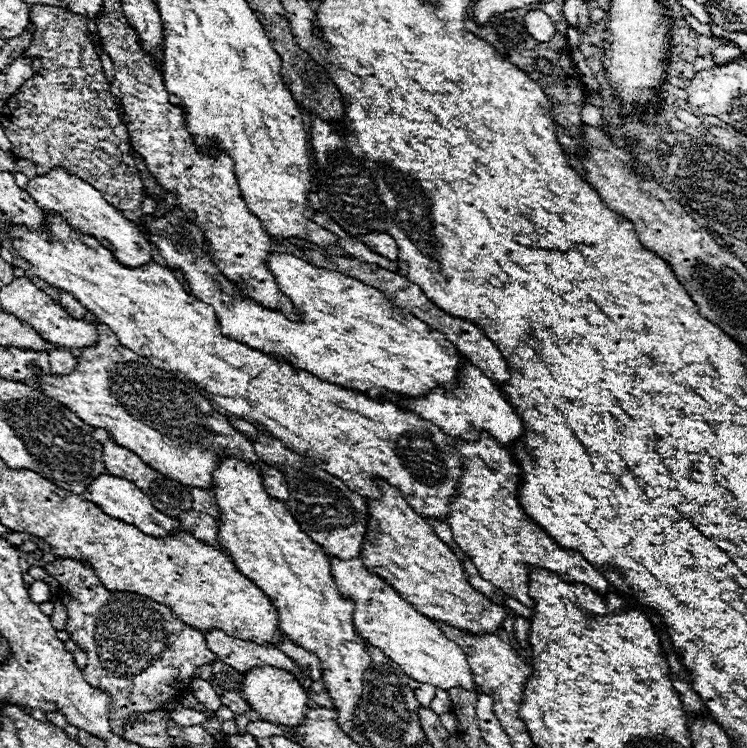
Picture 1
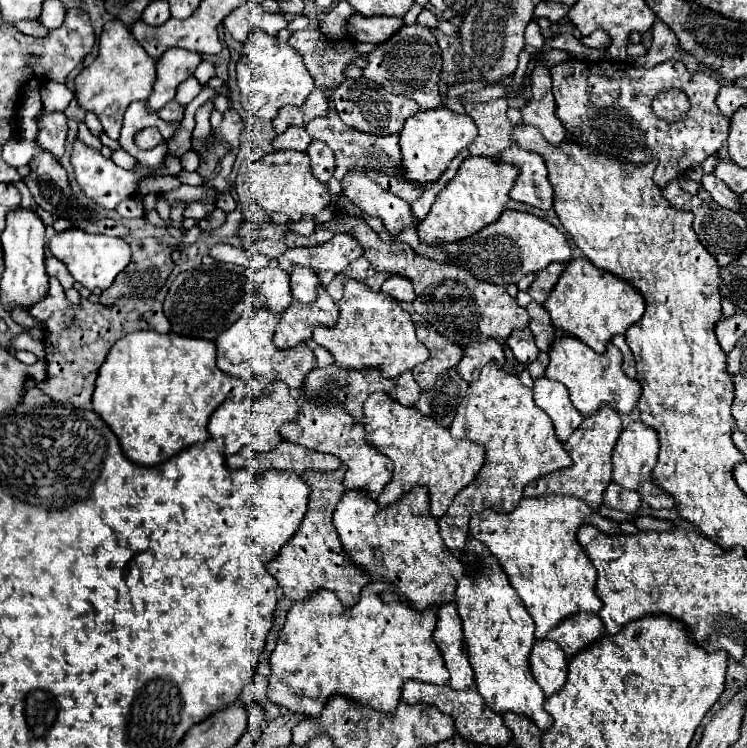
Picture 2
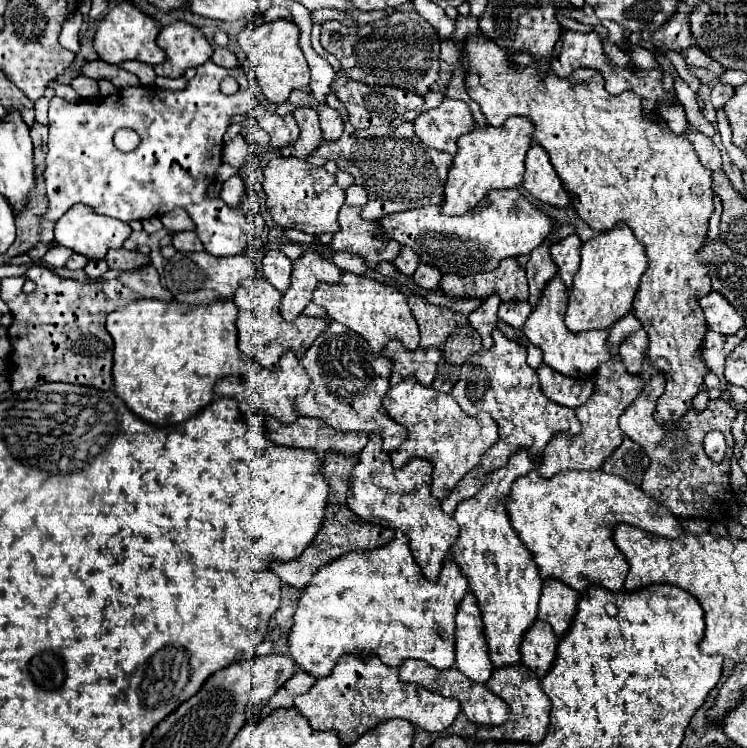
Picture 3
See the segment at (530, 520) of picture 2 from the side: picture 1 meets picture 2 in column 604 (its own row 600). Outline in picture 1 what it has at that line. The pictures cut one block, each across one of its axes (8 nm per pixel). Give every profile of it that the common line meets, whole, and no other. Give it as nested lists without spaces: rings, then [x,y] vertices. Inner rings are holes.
[[[482,432],[474,442],[456,438],[454,446],[462,458],[462,476],[458,482],[458,494],[448,504],[446,522],[456,544],[468,556],[472,556],[480,576],[528,608],[532,608],[534,602],[530,602],[528,596],[529,569],[525,569],[525,566],[546,568],[558,574],[558,578],[564,582],[588,584],[600,594],[610,590],[606,578],[580,552],[558,546],[530,516],[524,514],[518,502],[520,470],[512,456],[492,436]]]

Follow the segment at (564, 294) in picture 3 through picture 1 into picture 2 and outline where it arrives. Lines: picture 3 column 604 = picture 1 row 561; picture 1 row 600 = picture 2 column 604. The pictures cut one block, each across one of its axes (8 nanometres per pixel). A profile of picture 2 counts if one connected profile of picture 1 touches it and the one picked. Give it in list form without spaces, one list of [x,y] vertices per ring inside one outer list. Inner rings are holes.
[[[568,336],[556,338],[552,342],[546,378],[558,380],[568,388],[572,404],[582,416],[592,416],[600,406],[612,406],[620,414],[630,414],[642,394],[638,380],[628,378],[622,370],[622,354],[614,344],[608,344],[608,350],[604,354],[594,354],[580,340]]]

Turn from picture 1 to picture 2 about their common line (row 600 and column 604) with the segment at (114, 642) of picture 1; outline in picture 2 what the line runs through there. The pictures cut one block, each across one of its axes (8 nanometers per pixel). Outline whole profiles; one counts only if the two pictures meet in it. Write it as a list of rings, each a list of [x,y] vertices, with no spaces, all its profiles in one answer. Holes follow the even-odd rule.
[[[568,60],[552,66],[550,76],[556,116],[568,136],[590,150],[600,150],[600,154],[622,158],[634,166],[658,160],[654,181],[660,190],[664,190],[670,180],[678,178],[678,172],[684,174],[716,154],[728,138],[730,118],[716,106],[720,78],[706,72],[692,74],[682,62],[672,60],[646,70],[626,62]],[[670,88],[682,90],[690,100],[690,110],[674,124],[658,120],[652,112],[656,94]]]

